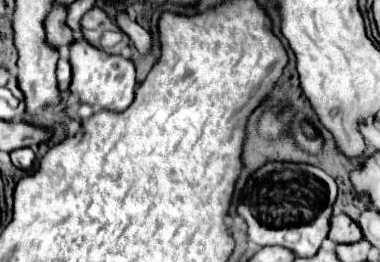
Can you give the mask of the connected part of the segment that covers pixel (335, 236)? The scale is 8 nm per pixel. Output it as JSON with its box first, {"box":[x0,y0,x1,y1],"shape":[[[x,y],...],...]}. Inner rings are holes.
{"box":[329,214,363,244],"shape":[[[333,214],[329,238],[337,244],[353,244],[353,242],[359,242],[363,234],[361,234],[359,224],[351,220],[347,214]]]}

